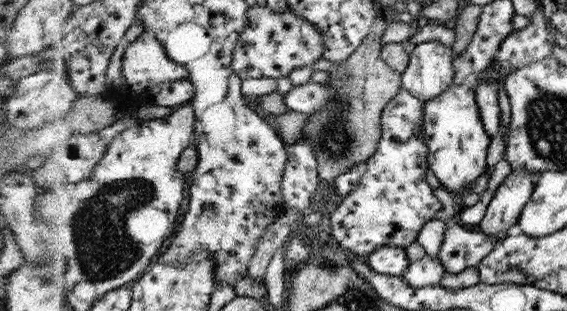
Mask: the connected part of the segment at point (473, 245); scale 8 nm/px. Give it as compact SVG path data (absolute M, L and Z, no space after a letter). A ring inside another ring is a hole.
M457 217L448 218L445 222L444 241L440 245L438 256L440 256L439 259L442 265L444 265L444 271L452 274L458 274L470 267L477 266L485 256L488 256L489 252L494 250L498 242L513 233L504 233L502 237L494 237L494 235L488 235L488 233L484 233L484 231L476 228L465 227Z

